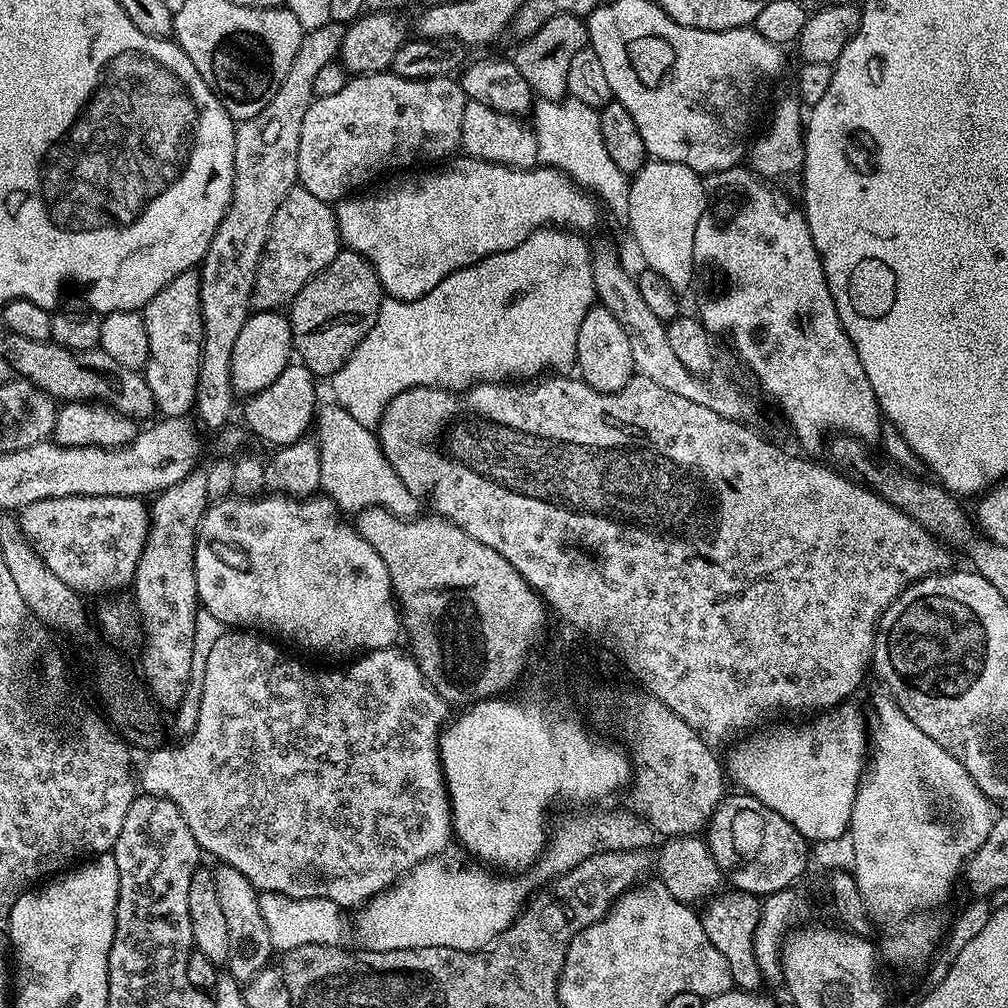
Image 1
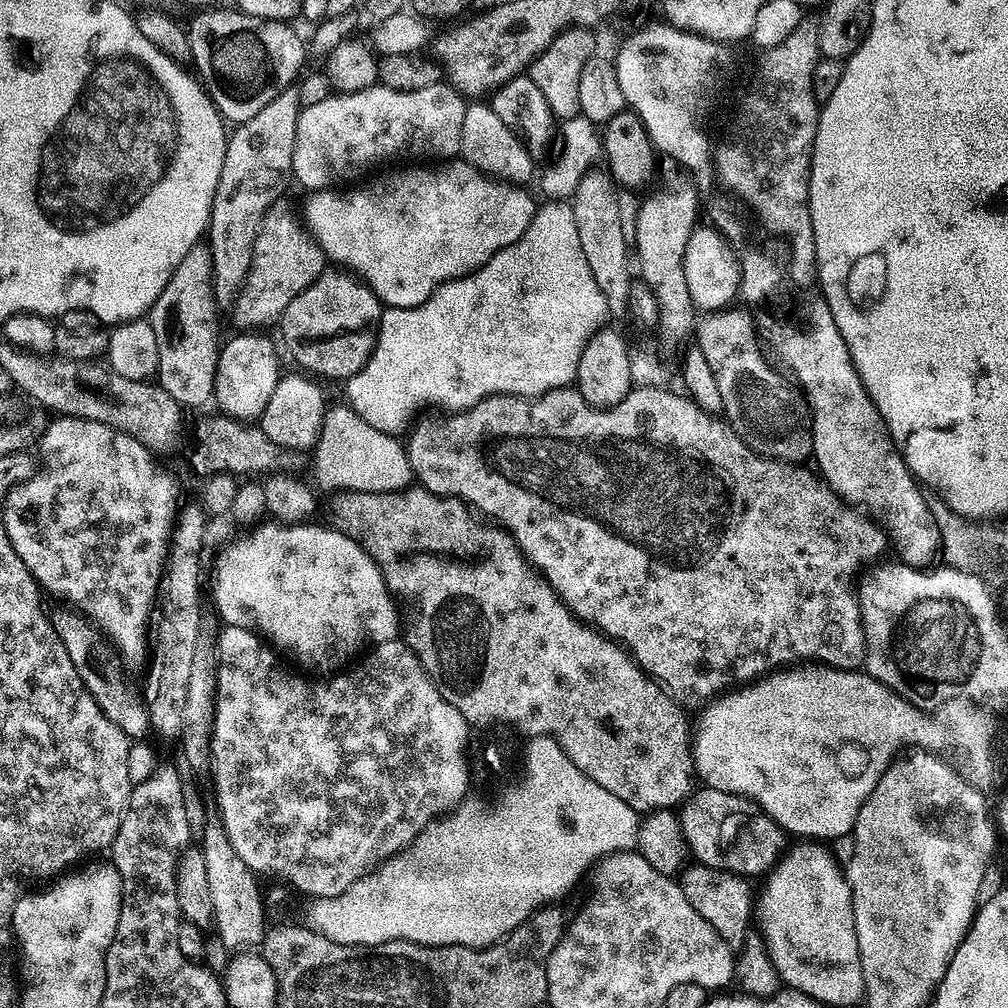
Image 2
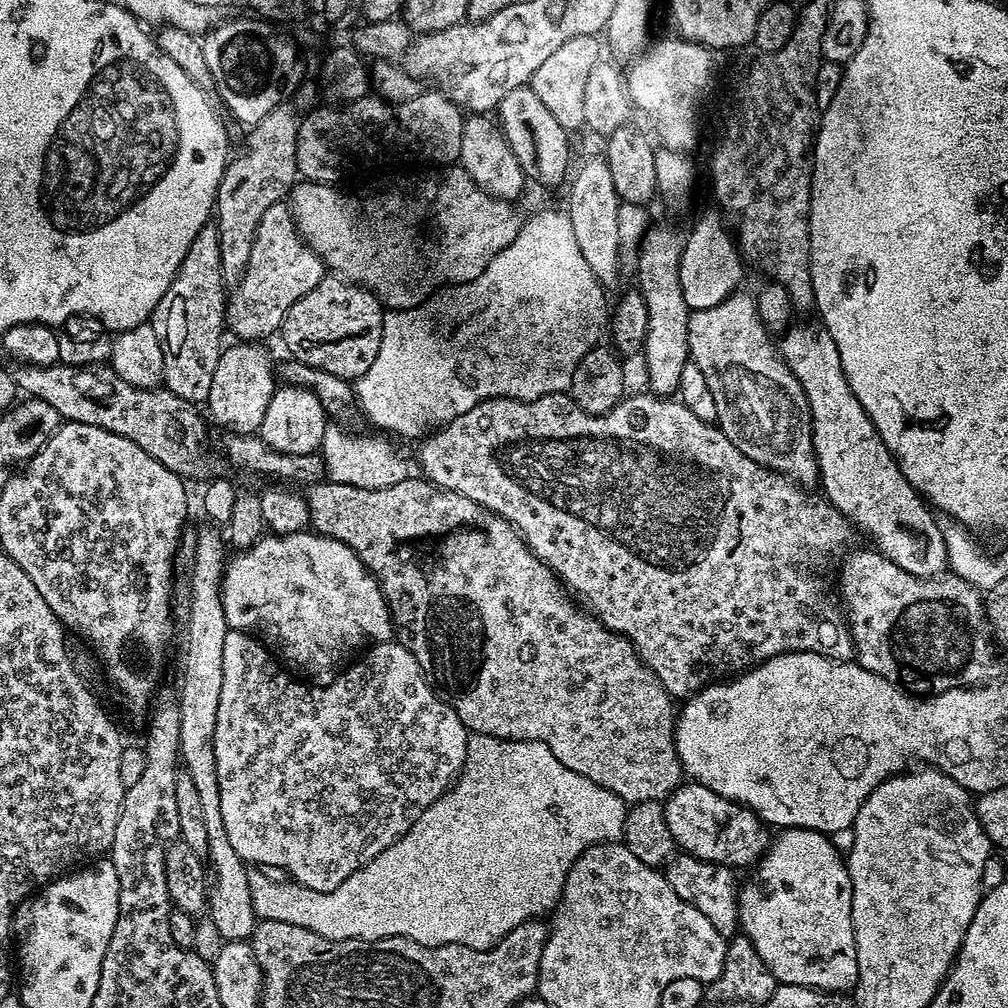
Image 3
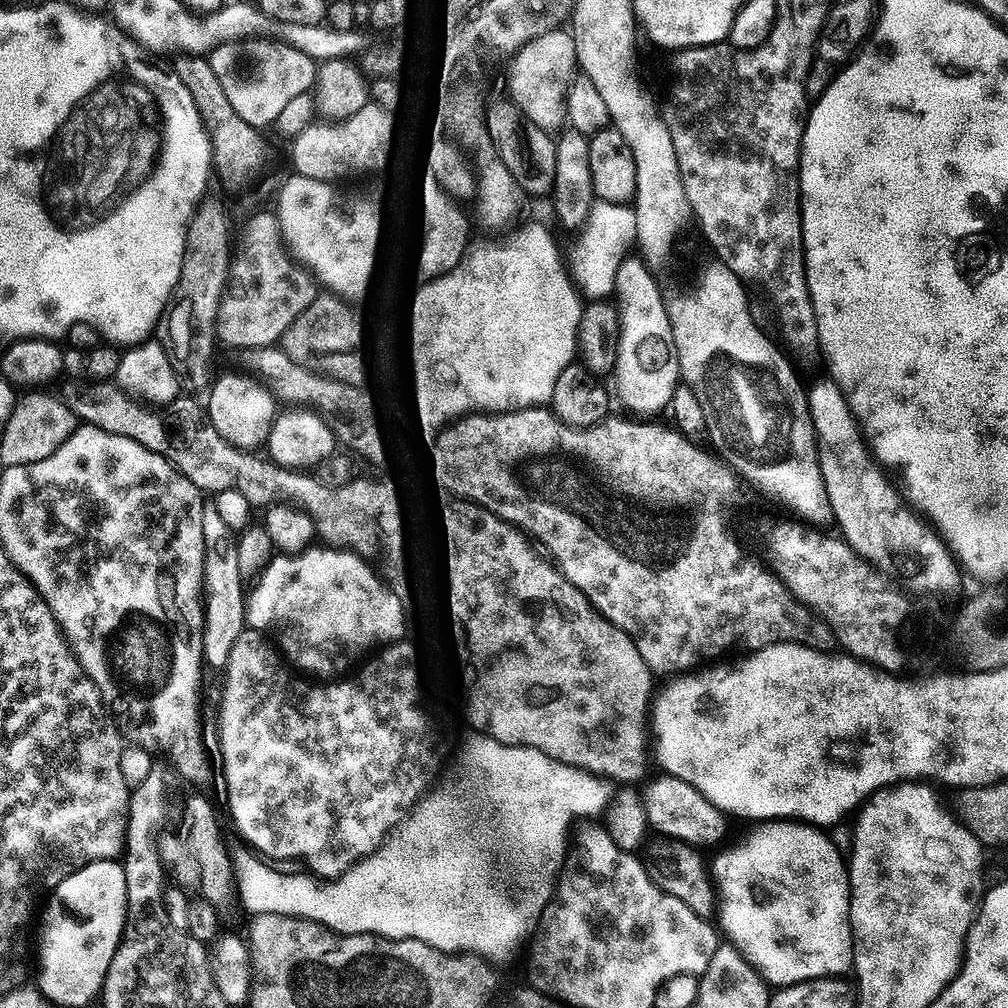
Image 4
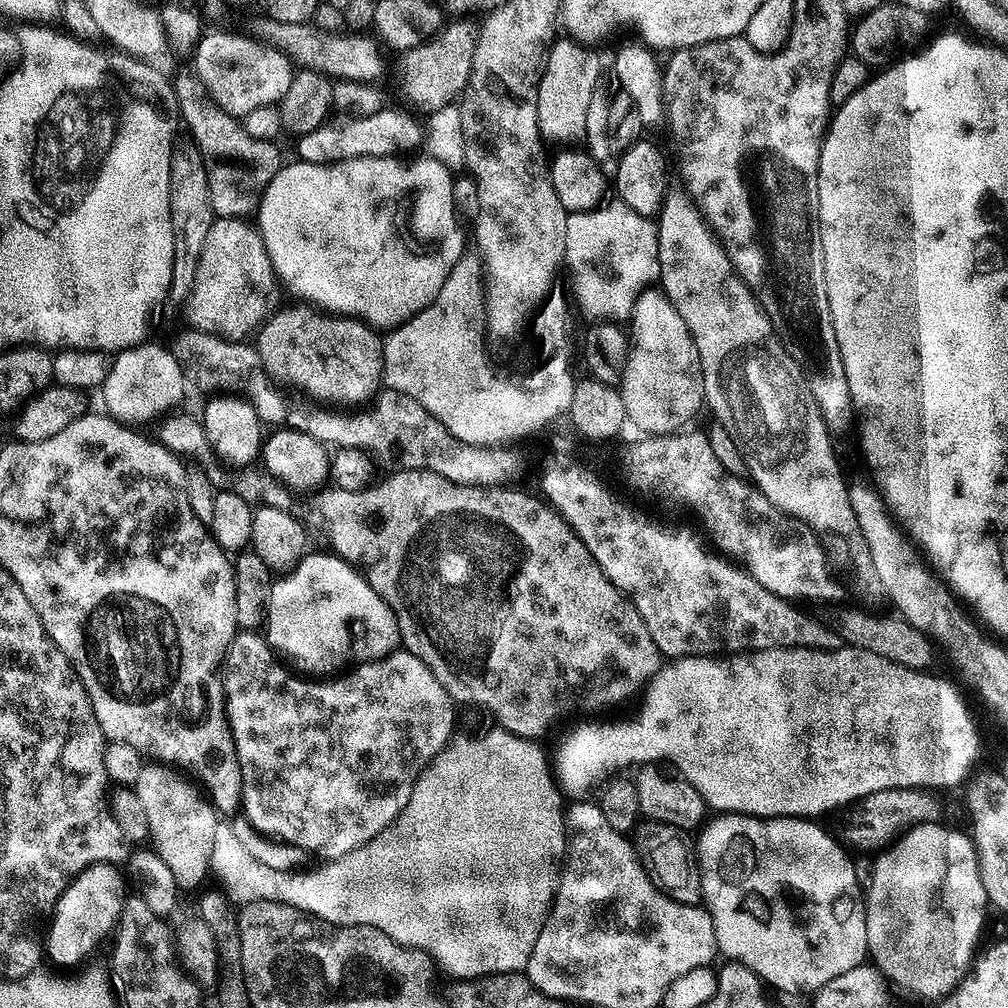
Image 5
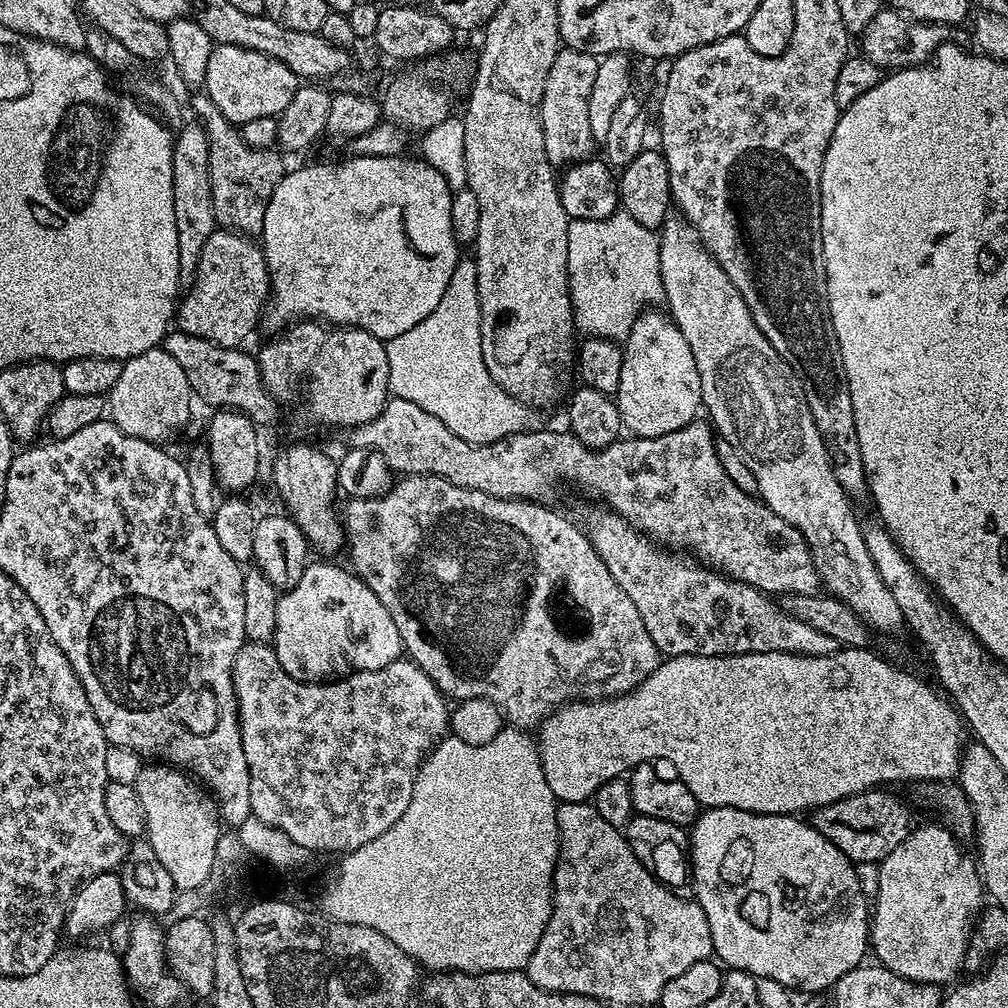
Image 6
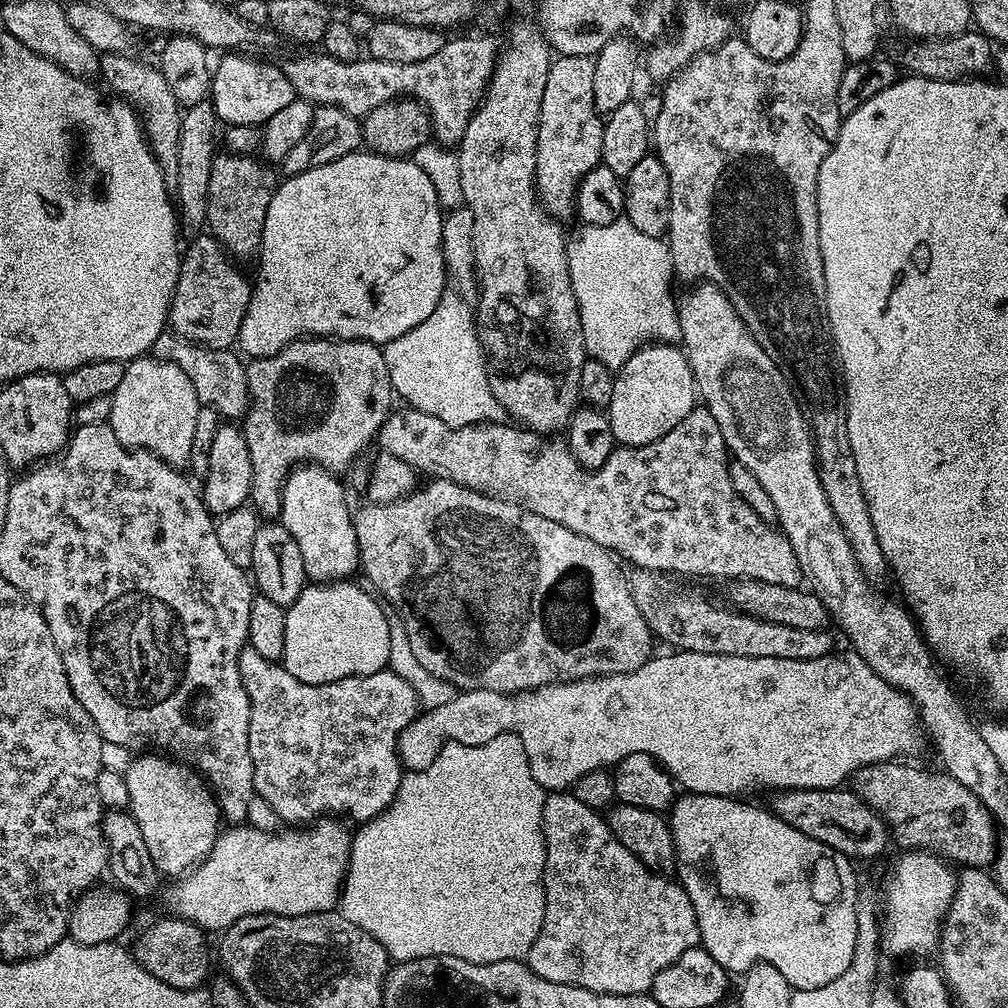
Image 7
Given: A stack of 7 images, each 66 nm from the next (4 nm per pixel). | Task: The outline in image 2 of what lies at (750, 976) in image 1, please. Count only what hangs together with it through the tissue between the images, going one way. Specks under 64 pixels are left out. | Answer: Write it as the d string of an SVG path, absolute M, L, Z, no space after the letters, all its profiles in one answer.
M697 863L696 868L687 867L683 873L682 887L690 906L702 914L706 922L716 931L716 936L722 938L733 950L739 950L748 937L750 925L754 920L754 888L747 879L735 876L733 872L726 872L718 868L708 868L702 863Z

